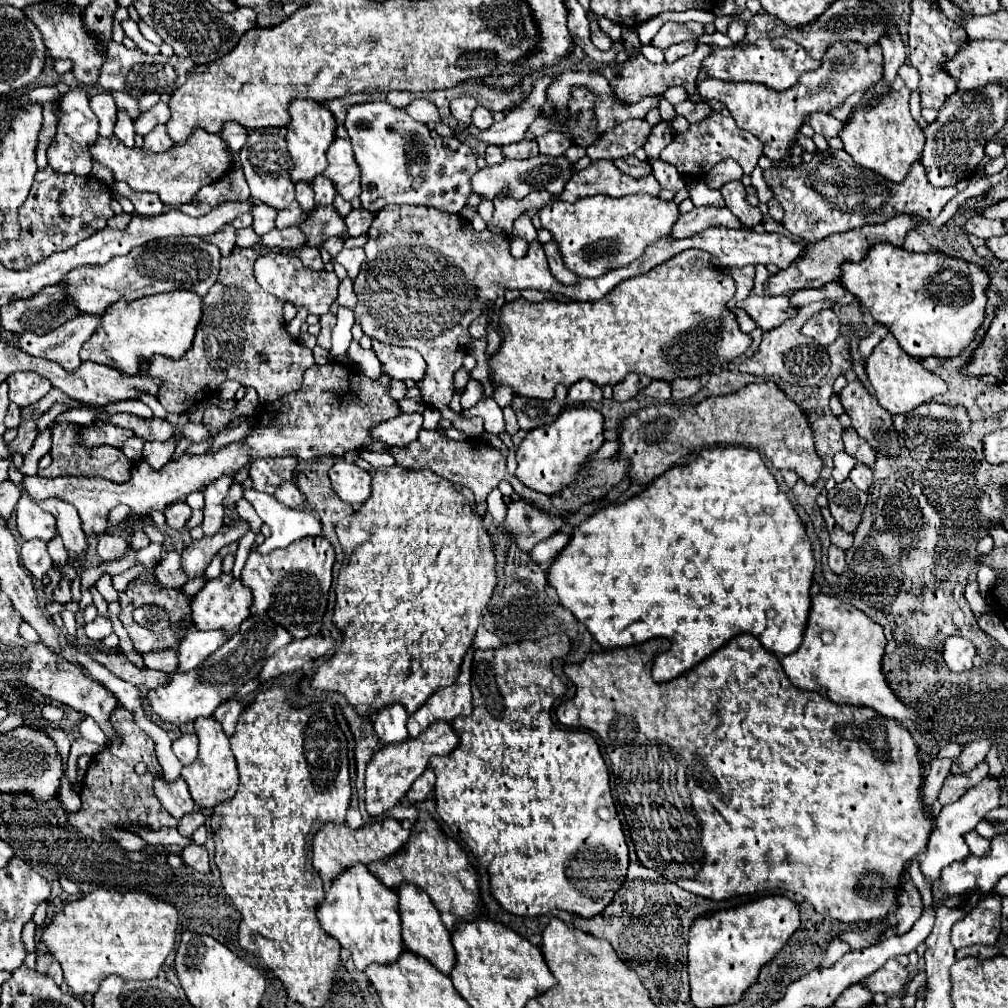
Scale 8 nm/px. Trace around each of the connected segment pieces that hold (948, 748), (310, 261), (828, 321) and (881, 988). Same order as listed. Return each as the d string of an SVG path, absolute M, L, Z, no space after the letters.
M947 743L944 747L942 747L938 753L939 758L948 758L952 759L952 761L956 761L958 759L958 755L961 754L963 747L957 743Z
M300 247L300 259L312 271L322 271L324 269L324 263L320 259L320 251L314 249L314 247Z
M822 309L814 313L806 321L806 327L802 327L802 335L816 339L820 345L830 345L838 337L838 331L840 331L840 323L832 309Z
M890 959L886 967L882 967L882 971L876 971L874 975L870 975L870 979L864 979L862 983L866 983L866 987L872 993L884 993L886 997L892 997L904 991L906 981L908 981L908 969L900 965L896 959Z

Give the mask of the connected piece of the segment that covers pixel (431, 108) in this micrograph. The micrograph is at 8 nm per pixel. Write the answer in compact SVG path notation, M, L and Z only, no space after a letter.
M416 99L416 101L412 101L412 103L406 107L406 113L408 113L412 119L416 119L416 121L420 121L420 123L426 123L426 125L440 121L440 115L438 115L436 105L434 105L432 101L428 101L428 99Z

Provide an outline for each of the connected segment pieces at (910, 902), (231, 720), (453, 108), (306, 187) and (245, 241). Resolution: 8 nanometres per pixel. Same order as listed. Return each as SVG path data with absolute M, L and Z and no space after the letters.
M908 879L902 887L902 893L898 895L898 907L894 911L896 917L896 933L902 935L906 931L910 931L910 927L914 925L914 921L918 919L918 915L922 913L922 899L920 893L916 889L916 885Z
M226 701L226 703L216 707L212 717L222 725L222 729L224 729L224 733L228 737L234 735L234 727L236 727L236 721L238 721L238 715L242 713L242 709L244 707L240 703L236 703L236 701Z
M458 97L458 99L452 99L452 101L450 101L450 113L452 113L452 117L454 117L458 123L468 125L470 119L472 119L472 111L474 111L476 105L478 105L478 103L476 103L474 97Z
M306 181L296 183L296 201L302 205L304 211L310 211L316 205L314 203L314 191L312 191L310 183L306 183Z
M250 227L240 229L236 233L236 247L254 247L254 245L258 245L258 241L260 241L260 237L254 235L254 231L250 231Z

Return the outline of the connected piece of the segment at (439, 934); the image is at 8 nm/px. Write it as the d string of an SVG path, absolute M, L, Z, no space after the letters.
M402 885L398 889L398 897L400 897L400 917L402 917L402 939L404 939L406 949L414 955L428 959L444 975L450 975L456 961L456 953L452 947L450 931L446 931L434 903L422 889L414 885Z

